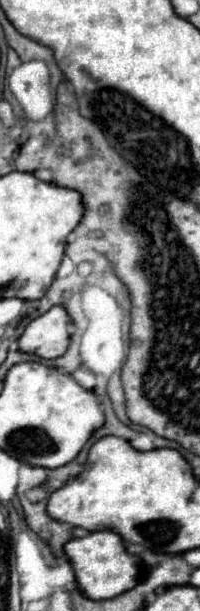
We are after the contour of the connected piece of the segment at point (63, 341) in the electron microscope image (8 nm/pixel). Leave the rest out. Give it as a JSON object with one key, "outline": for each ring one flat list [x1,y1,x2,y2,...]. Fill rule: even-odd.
{"outline":[[55,305,45,315,33,319,23,335,19,337,19,349,25,353,33,353,41,359,55,359,61,357,71,341,69,335,71,317,67,309]]}

